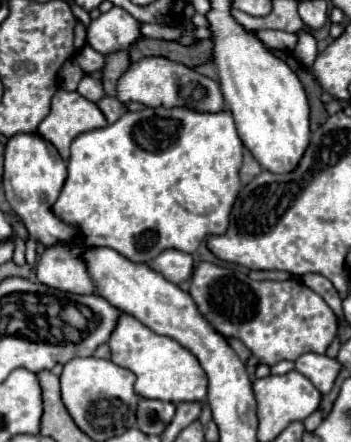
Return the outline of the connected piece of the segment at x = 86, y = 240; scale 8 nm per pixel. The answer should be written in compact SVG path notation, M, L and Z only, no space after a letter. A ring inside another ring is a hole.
M146 107L142 111L124 113L112 125L106 125L102 129L94 129L94 131L78 135L72 141L72 155L70 155L70 161L68 161L68 177L64 181L60 197L52 205L52 211L60 221L64 221L66 225L78 229L78 241L80 243L56 243L52 247L46 247L44 253L38 259L38 265L36 265L38 281L48 285L48 287L60 289L60 291L88 295L88 293L94 293L94 283L92 283L92 277L88 275L88 267L86 267L82 255L84 255L84 251L88 251L92 247L110 247L110 249L118 251L120 255L124 255L126 259L132 259L132 263L144 263L146 265L166 249L180 249L184 253L194 253L202 239L206 239L210 235L224 235L224 231L228 229L228 217L230 217L234 199L238 197L238 191L240 191L238 171L242 167L242 153L244 153L244 145L240 143L240 137L236 135L236 125L234 125L232 113L228 109L224 109L220 113L196 113L196 111L182 109L182 107L176 107L176 109L164 109L164 107L152 109L152 107Z

